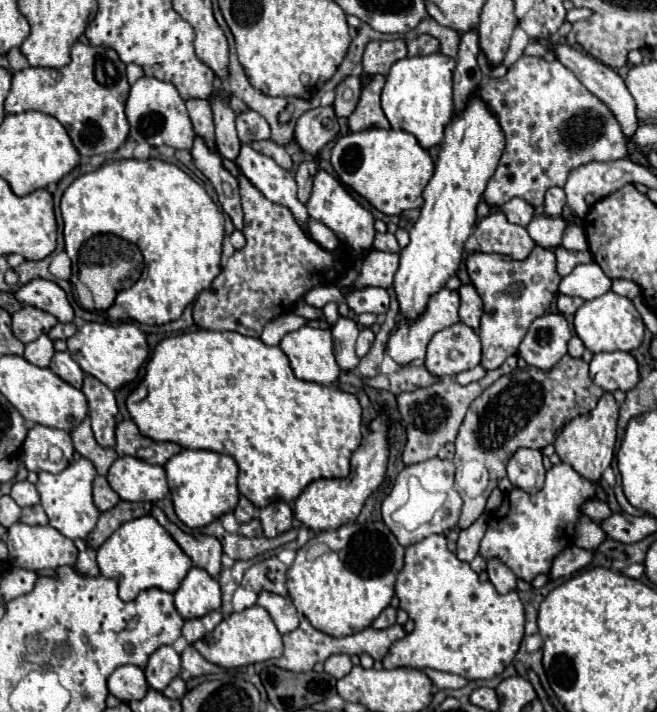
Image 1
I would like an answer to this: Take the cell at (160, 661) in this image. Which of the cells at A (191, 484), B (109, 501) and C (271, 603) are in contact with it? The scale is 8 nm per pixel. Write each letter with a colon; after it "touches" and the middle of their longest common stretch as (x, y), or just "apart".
A: apart
B: apart
C: apart

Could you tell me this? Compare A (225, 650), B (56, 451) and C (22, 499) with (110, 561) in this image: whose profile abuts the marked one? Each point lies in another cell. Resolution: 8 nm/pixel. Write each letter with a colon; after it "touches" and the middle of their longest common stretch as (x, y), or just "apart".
A: apart
B: apart
C: apart

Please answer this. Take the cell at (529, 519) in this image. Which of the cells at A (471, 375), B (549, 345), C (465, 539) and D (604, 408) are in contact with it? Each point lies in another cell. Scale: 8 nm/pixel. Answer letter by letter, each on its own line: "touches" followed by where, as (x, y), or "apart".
A: apart
B: apart
C: touches (484, 533)
D: touches (579, 473)

